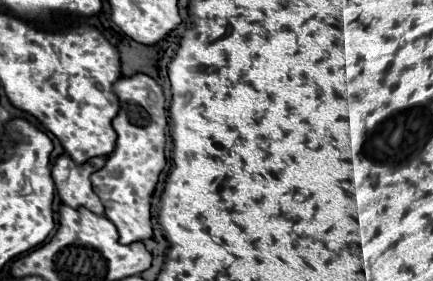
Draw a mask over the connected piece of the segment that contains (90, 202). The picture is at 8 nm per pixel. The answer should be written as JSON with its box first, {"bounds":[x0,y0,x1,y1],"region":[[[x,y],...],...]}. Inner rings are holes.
{"bounds":[52,155,104,215],"region":[[[60,155],[52,167],[52,179],[56,183],[60,199],[74,209],[86,207],[92,213],[102,215],[104,205],[90,185],[90,175],[102,167],[104,167],[104,157],[94,157],[88,163],[78,165],[68,155]]]}

